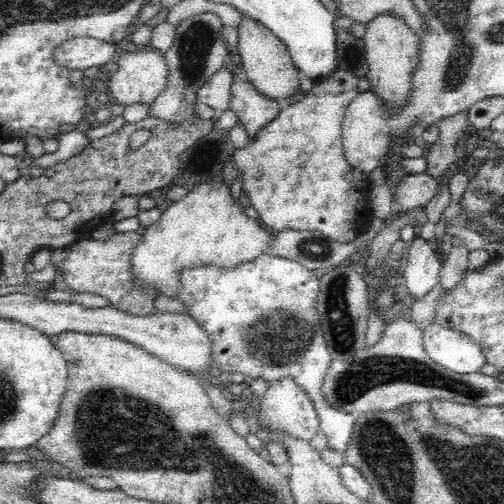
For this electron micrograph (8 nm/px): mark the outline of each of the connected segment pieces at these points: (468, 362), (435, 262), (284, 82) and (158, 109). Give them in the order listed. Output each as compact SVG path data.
M438 323L423 331L427 355L443 368L458 374L478 373L487 362L478 344L466 334L450 330Z
M422 238L410 244L408 264L398 276L406 282L407 292L416 300L424 299L439 282L441 249L439 241L426 242Z
M243 15L240 18L240 26L237 26L237 48L241 56L243 68L246 71L247 80L264 97L280 102L282 98L294 96L300 92L300 80L303 78L286 48L286 45L269 28L260 24L257 20Z
M213 12L190 16L176 26L174 44L170 50L163 53L169 70L166 88L151 104L148 117L176 124L195 116L194 104L197 102L197 92L206 82L210 82L210 78L224 66L228 58L226 42L221 36L222 28L219 16Z

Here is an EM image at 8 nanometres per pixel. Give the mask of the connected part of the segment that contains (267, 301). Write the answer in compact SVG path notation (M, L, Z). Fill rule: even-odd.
M264 252L253 262L240 263L234 268L216 267L216 264L208 267L185 267L179 275L179 282L176 295L180 291L180 300L190 308L190 317L209 335L209 341L213 345L210 358L220 364L220 370L242 372L244 376L252 378L262 376L268 382L292 377L294 384L300 385L300 389L304 389L312 399L320 419L320 431L327 436L327 446L344 455L354 430L356 415L336 410L323 395L323 378L333 358L327 350L324 331L315 307L319 293L319 273L307 270L291 259Z

